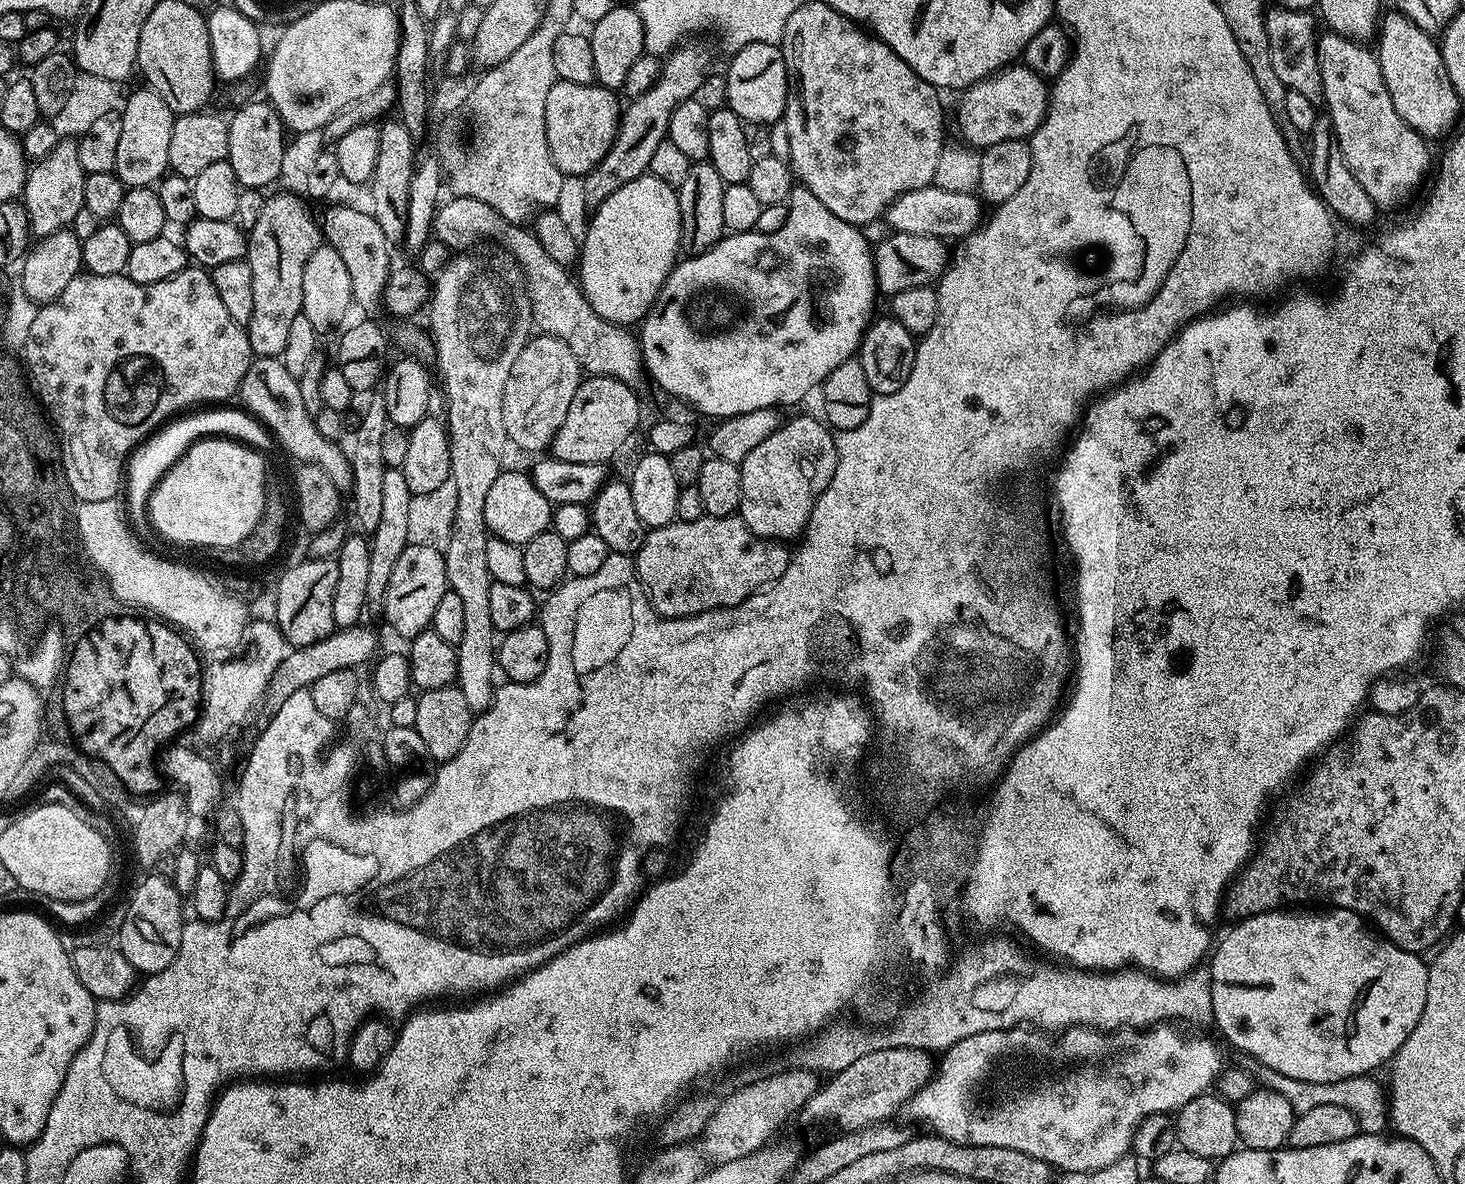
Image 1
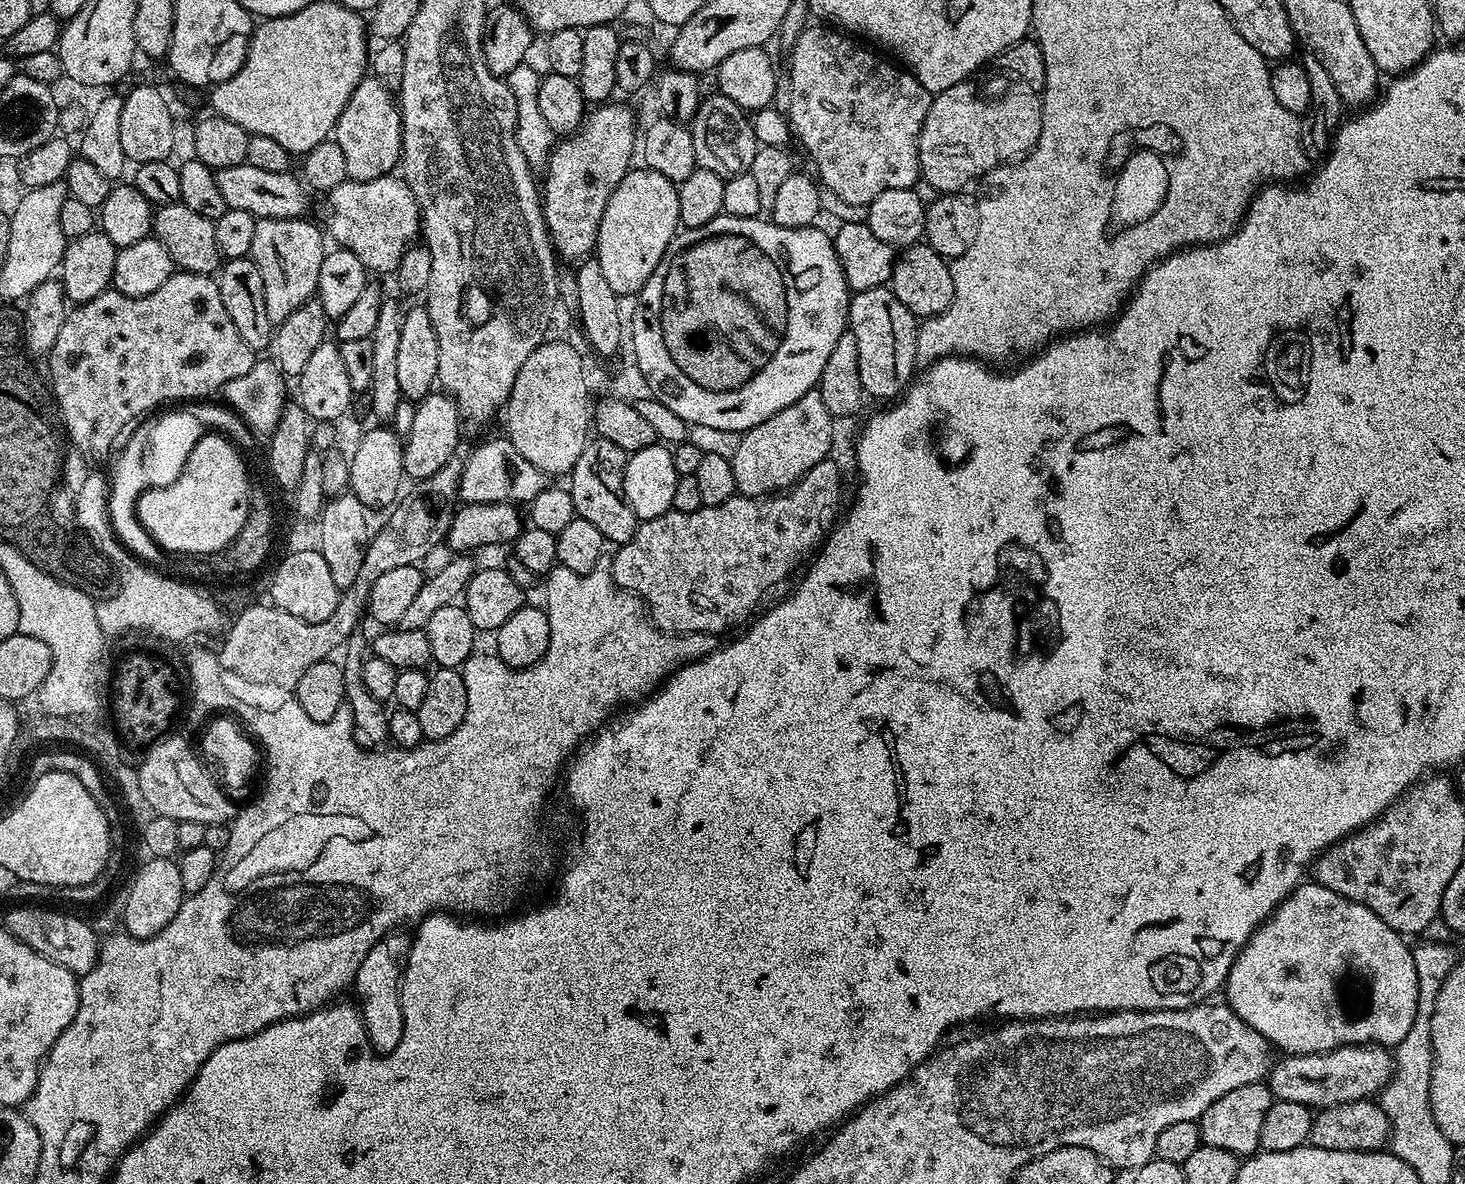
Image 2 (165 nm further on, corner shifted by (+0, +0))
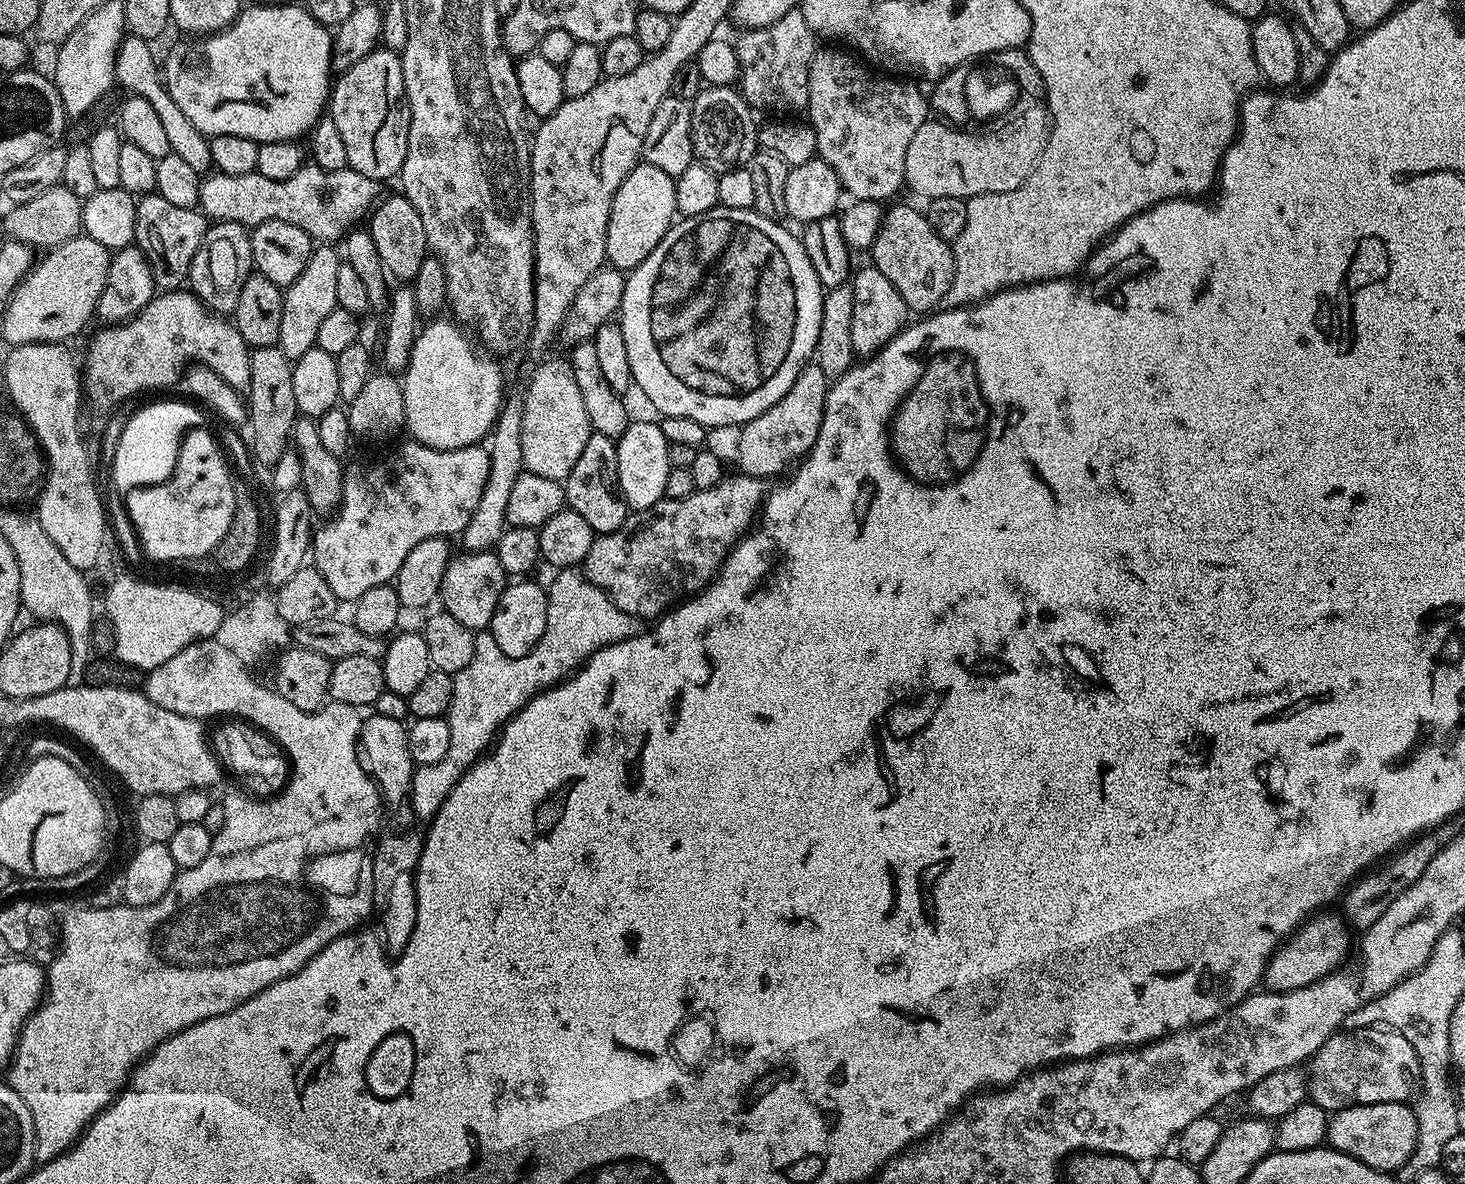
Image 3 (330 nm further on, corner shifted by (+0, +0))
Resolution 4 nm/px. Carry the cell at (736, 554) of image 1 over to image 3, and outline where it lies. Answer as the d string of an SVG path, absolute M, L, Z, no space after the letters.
M725 475L718 486L701 488L681 500L665 498L654 506L633 511L621 528L597 535L582 565L585 578L601 588L619 608L626 610L626 614L639 616L644 622L663 616L719 572L728 552L757 519L770 491L769 481L759 476L735 475Z

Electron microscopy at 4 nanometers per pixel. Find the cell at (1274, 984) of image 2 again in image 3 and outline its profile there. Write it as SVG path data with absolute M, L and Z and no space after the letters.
M1324 910L1304 921L1287 941L1276 949L1264 972L1263 983L1273 992L1289 992L1295 988L1304 988L1331 972L1337 971L1348 956L1348 947L1352 944L1353 933L1343 915Z

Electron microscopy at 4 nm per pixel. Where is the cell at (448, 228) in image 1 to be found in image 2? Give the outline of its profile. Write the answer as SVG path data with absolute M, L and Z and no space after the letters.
M389 174L373 180L344 180L342 186L334 186L334 190L327 193L326 200L328 200L327 235L331 239L333 236L339 247L350 250L350 254L354 254L354 258L358 258L358 262L362 262L362 266L368 269L369 273L395 273L404 252L412 247L414 241L421 235L420 207L410 186L399 175Z

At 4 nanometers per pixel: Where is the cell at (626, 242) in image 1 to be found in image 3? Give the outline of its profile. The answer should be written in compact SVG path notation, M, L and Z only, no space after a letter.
M637 163L630 174L618 186L614 202L610 206L610 222L606 230L606 260L611 267L627 274L637 268L643 260L662 242L677 219L674 186L676 181L670 174L662 174L658 166Z

